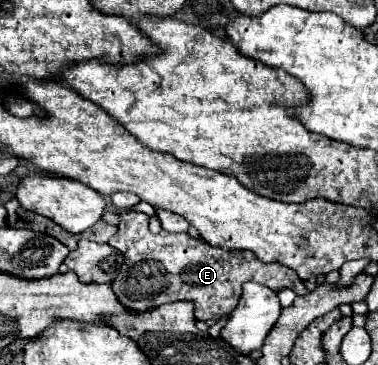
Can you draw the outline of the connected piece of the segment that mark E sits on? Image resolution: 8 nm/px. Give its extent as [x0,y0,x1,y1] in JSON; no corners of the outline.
[108,210,308,326]

